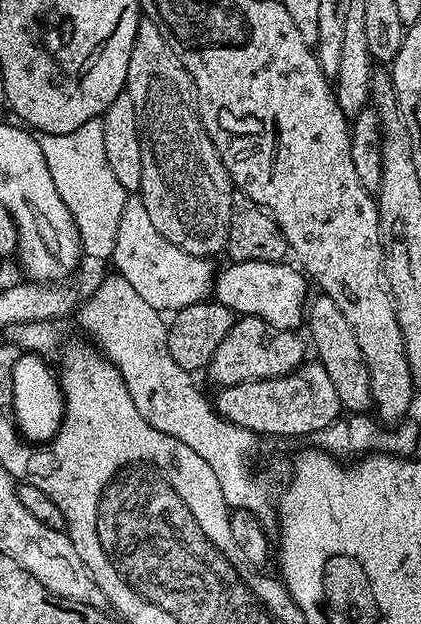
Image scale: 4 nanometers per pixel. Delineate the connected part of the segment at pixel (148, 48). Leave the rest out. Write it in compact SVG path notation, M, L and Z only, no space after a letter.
M143 19L137 25L135 39L129 47L131 63L127 63L125 92L131 95L135 103L135 115L141 140L141 158L143 159L143 179L139 190L139 199L151 215L151 223L163 239L175 243L183 251L196 257L216 258L216 253L224 254L229 243L229 224L233 210L235 186L215 143L207 135L197 110L197 93L193 90L193 76L183 67L183 63L171 51L163 31L155 23Z

